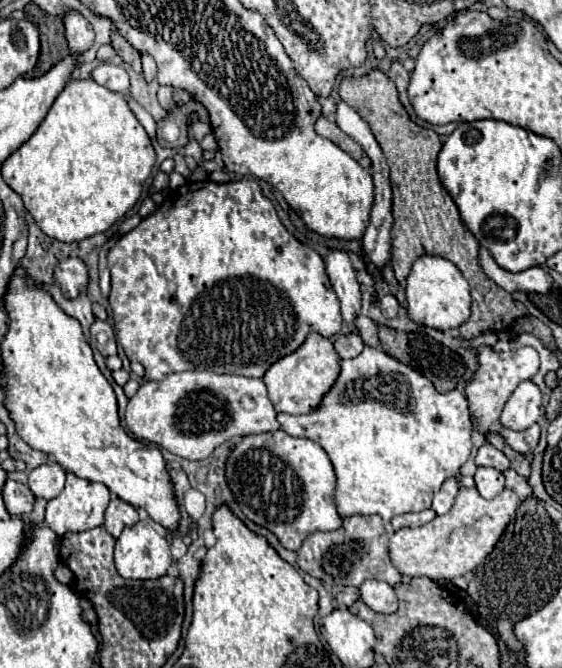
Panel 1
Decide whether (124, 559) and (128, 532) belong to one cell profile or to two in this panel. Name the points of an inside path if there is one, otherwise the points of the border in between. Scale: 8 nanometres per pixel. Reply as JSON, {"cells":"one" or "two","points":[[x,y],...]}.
{"cells":"one","points":[[136,552]]}

